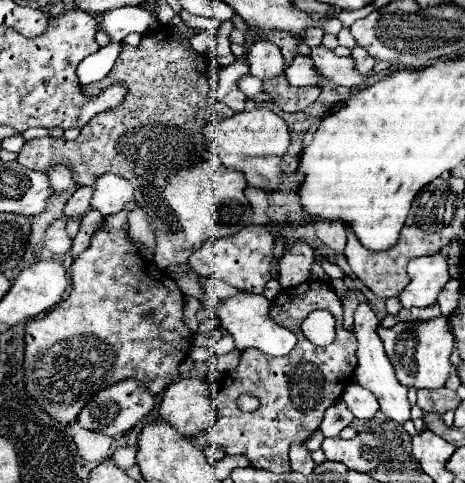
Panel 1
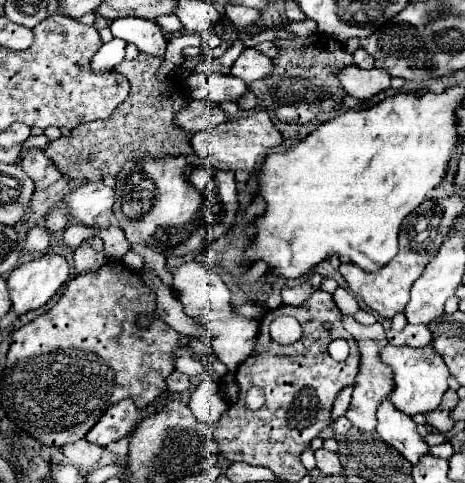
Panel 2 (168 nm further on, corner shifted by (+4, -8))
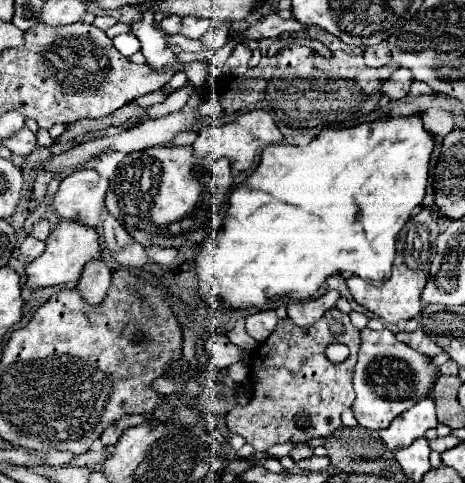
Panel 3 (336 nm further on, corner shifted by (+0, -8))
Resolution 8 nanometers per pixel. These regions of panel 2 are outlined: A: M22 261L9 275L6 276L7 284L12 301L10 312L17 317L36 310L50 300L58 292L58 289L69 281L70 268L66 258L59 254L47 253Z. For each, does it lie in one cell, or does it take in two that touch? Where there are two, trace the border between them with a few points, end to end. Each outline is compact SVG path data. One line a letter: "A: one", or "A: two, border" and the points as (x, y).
A: one

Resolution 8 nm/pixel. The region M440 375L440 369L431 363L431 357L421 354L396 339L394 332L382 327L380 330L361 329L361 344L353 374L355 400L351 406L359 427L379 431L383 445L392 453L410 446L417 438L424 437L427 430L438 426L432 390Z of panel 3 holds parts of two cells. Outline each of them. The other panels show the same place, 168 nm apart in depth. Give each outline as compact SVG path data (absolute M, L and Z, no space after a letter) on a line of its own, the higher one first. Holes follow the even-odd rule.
M364 327L353 374L355 400L351 406L359 427L370 431L388 428L391 421L413 408L419 400L431 396L439 375L440 369L431 363L430 356L397 340L389 328L370 330Z
M428 396L391 421L388 428L379 431L379 435L383 445L395 453L424 437L427 430L436 429L438 424L434 399Z

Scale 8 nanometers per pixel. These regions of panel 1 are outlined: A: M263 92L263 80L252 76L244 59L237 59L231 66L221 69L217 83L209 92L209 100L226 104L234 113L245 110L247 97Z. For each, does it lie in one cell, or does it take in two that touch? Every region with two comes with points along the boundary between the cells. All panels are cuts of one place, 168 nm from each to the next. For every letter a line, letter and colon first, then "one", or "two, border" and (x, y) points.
A: two, border (248, 73), (242, 75), (236, 81), (237, 87), (246, 97)

